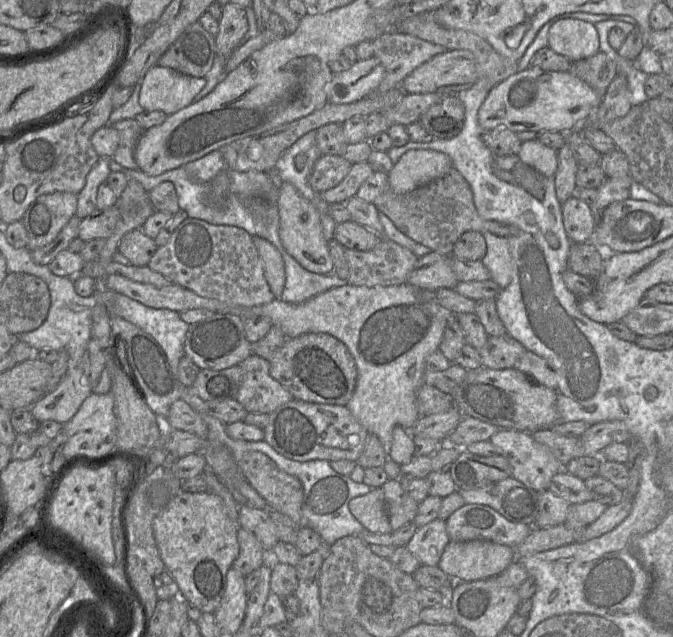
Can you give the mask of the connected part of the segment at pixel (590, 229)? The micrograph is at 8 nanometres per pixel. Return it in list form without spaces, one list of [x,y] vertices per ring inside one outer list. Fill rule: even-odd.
[[[572,196],[563,203],[563,224],[568,238],[574,243],[593,241],[597,217],[590,205]]]

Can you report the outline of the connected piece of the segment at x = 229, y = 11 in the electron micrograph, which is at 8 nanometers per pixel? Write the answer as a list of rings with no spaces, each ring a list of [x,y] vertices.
[[[230,2],[225,4],[218,24],[219,31],[215,36],[216,55],[229,57],[240,46],[240,41],[249,29],[245,8]]]

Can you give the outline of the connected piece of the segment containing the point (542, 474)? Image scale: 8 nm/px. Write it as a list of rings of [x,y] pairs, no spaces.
[[[501,429],[489,441],[509,462],[512,477],[537,492],[549,489],[553,476],[564,468],[547,446],[533,438],[532,433]]]

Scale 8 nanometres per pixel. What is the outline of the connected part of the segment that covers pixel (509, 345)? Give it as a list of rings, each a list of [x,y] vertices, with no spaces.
[[[508,334],[488,336],[486,344],[478,350],[482,366],[493,370],[513,368],[525,353],[525,348]]]

